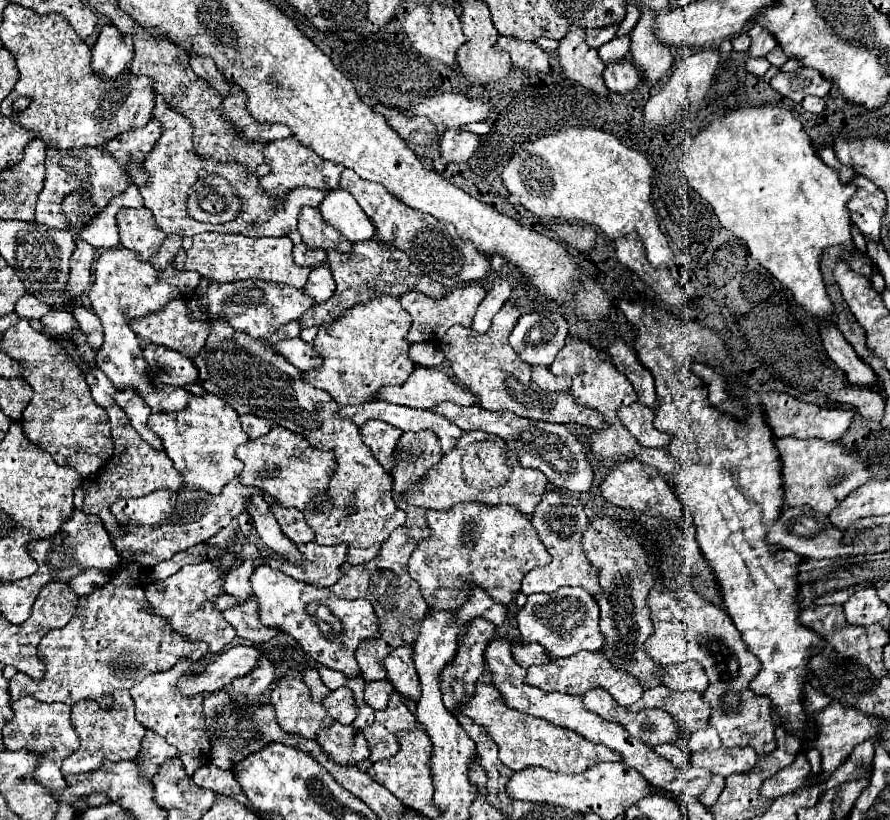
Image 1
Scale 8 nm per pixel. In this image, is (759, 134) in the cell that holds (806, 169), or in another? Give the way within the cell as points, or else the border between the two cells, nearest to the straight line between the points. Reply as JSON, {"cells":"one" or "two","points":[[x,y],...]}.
{"cells":"one","points":[[782,150]]}

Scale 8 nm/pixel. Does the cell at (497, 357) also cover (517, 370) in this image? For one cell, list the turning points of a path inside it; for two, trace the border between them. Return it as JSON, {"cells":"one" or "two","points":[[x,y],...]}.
{"cells":"one","points":[[506,366]]}

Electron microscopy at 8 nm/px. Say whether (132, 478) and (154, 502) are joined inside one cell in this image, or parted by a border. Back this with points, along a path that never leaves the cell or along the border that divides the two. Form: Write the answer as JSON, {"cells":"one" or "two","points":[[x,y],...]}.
{"cells":"two","points":[[113,516],[110,508],[117,499],[139,498],[157,489],[172,489],[176,491],[184,486]]}

